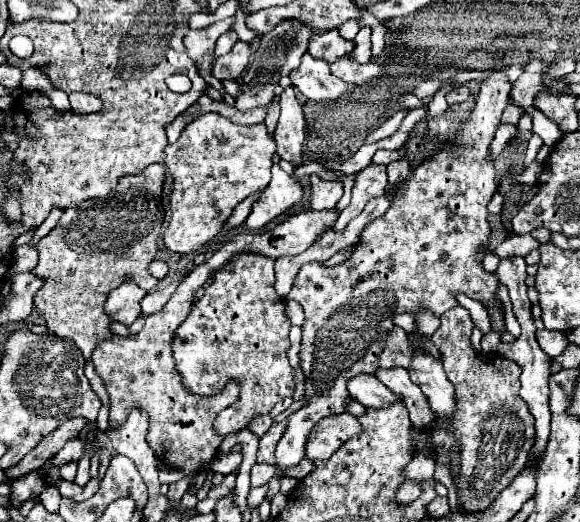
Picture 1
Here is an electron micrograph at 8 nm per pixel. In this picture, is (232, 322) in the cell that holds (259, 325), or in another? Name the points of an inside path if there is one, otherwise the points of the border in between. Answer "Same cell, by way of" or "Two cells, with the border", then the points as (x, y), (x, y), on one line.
Same cell, by way of (245, 328)

